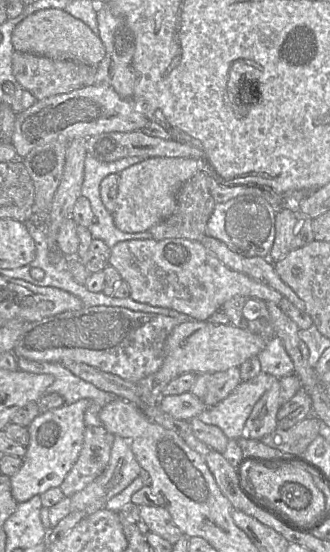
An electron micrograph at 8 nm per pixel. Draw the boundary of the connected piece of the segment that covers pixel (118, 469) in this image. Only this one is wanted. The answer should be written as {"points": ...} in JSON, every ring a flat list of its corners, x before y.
{"points":[[115,436,107,468,96,480,70,497,70,512,89,515,104,509,112,497,139,477,141,470,129,443]]}

